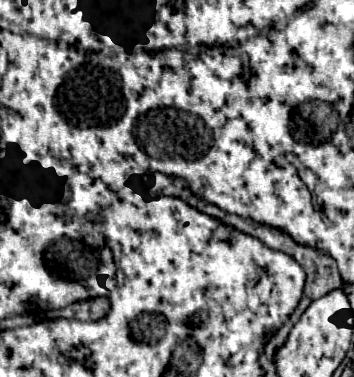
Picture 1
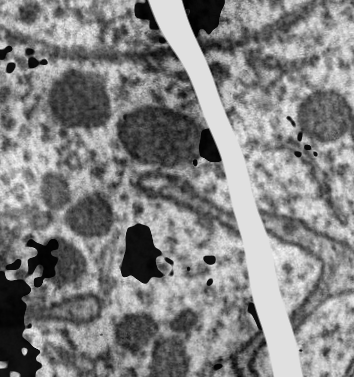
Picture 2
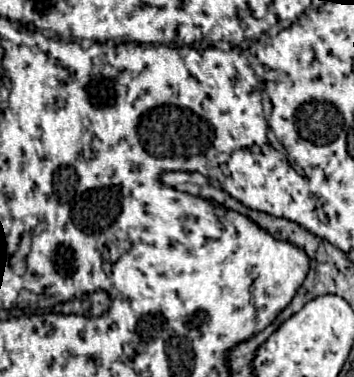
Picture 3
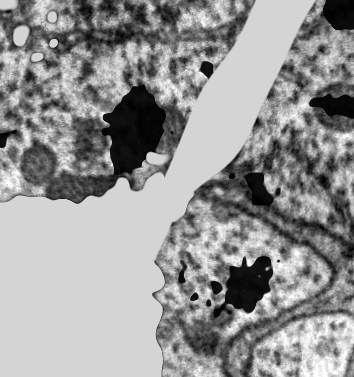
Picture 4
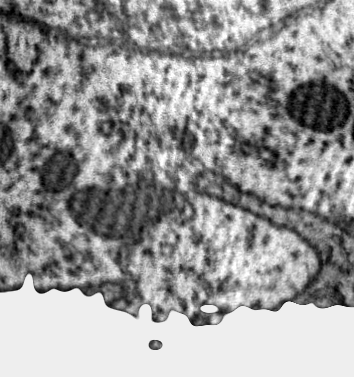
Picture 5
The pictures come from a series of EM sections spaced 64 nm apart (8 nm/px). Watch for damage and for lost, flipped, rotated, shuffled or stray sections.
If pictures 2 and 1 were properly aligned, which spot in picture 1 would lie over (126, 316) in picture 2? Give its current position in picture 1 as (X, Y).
(142, 312)

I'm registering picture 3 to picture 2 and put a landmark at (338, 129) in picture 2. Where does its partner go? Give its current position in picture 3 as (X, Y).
(330, 140)

